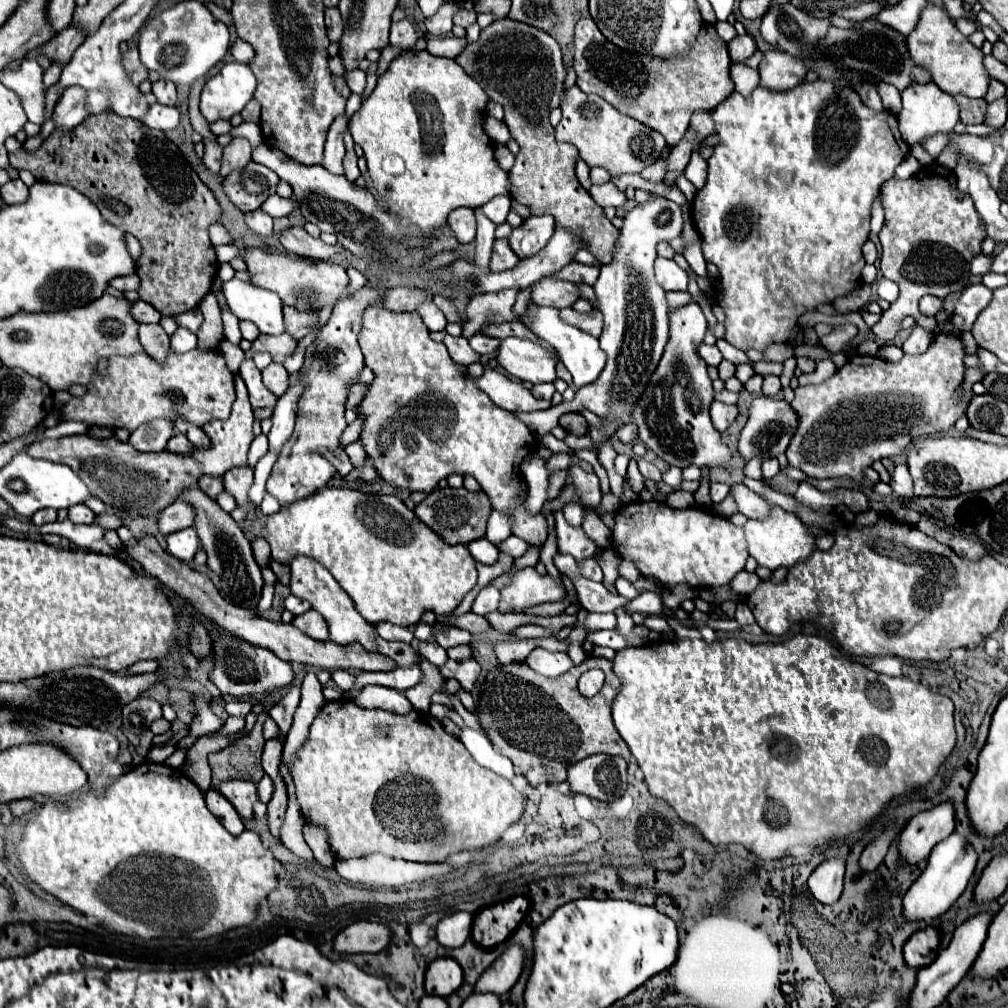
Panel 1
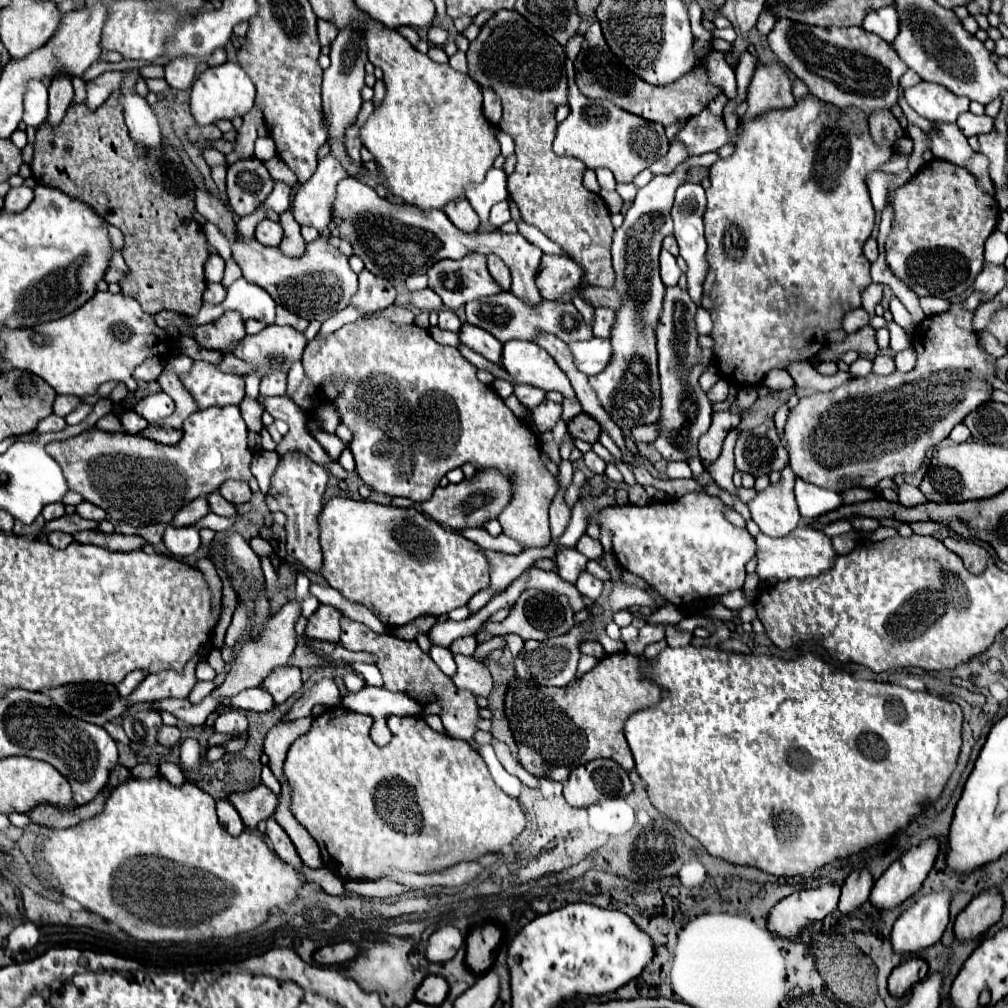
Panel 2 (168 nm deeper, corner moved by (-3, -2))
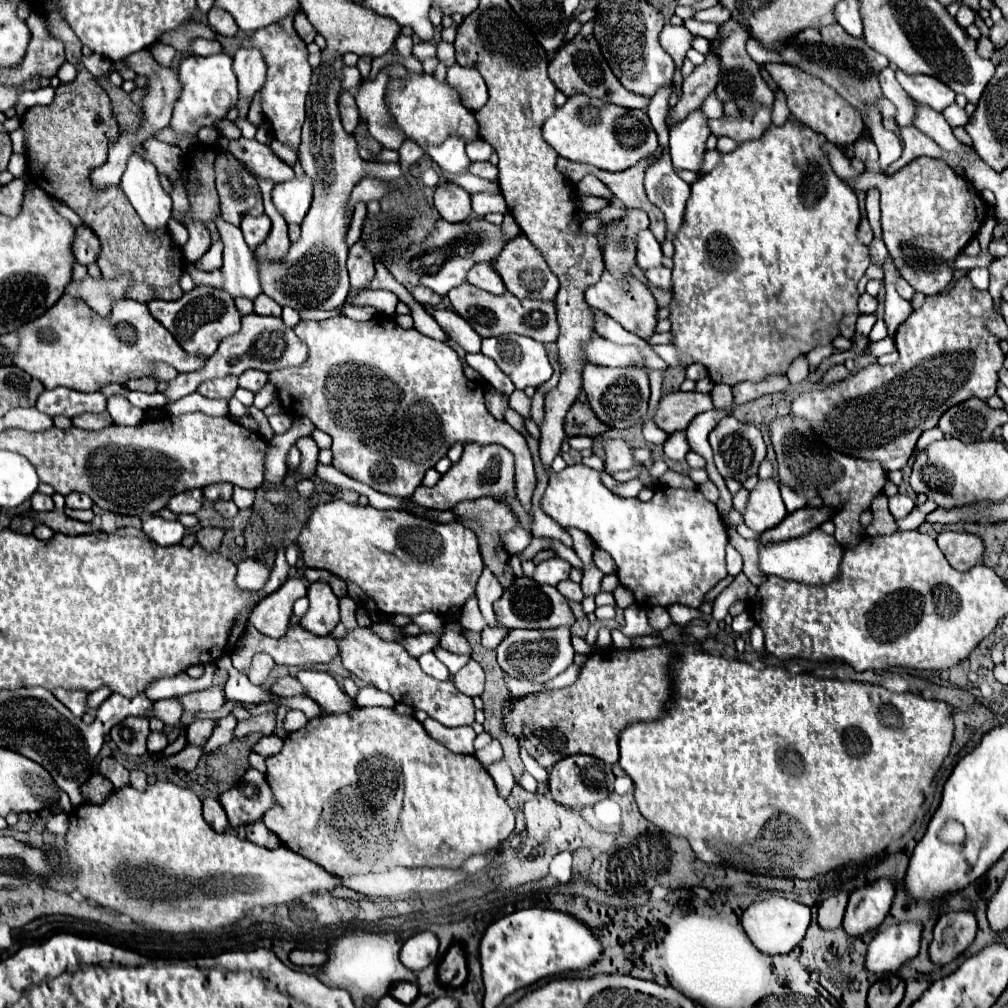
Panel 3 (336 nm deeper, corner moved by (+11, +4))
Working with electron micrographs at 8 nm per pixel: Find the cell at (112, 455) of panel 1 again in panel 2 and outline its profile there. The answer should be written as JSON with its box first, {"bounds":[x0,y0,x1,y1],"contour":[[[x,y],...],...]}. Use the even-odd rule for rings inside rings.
{"bounds":[46,406,254,526],"contour":[[[214,406],[190,414],[184,424],[184,436],[174,446],[164,446],[154,440],[130,436],[124,432],[102,432],[98,428],[90,428],[88,432],[72,436],[70,440],[54,440],[46,444],[46,452],[60,464],[64,478],[74,492],[106,510],[108,518],[132,522],[132,526],[146,526],[154,522],[170,524],[176,514],[176,500],[178,508],[182,508],[198,496],[208,496],[216,492],[222,482],[230,478],[248,482],[252,478],[250,464],[254,458],[252,450],[248,448],[248,428],[238,406]]]}

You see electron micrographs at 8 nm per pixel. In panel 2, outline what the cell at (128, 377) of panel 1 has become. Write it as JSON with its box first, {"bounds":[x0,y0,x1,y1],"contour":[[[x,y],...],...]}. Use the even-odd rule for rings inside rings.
{"bounds":[182,362,244,410],"contour":[[[194,362],[192,370],[182,378],[182,384],[192,392],[200,410],[204,410],[208,406],[240,404],[244,398],[244,378],[236,376],[236,374],[224,374],[216,366],[212,366],[210,362]]]}

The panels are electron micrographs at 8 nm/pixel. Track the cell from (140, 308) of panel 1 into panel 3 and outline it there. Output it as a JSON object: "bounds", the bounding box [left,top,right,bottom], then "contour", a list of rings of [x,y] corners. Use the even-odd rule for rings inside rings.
{"bounds":[148,286,240,356],"contour":[[[196,286],[192,292],[184,294],[176,302],[152,300],[148,304],[150,314],[178,340],[178,344],[190,354],[212,356],[222,338],[232,336],[240,330],[240,312],[234,306],[234,300],[220,288]]]}

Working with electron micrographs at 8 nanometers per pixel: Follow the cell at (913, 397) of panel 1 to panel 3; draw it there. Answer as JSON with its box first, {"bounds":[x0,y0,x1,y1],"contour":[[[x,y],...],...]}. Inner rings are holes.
{"bounds":[792,276,1004,472],"contour":[[[968,276],[960,278],[948,292],[926,296],[922,308],[914,310],[896,330],[894,342],[899,353],[896,364],[872,364],[834,386],[804,392],[792,400],[792,416],[808,420],[812,432],[818,434],[820,440],[836,452],[842,452],[846,456],[852,454],[854,458],[862,460],[880,462],[884,472],[902,470],[908,458],[914,454],[916,442],[922,436],[922,432],[938,426],[940,416],[948,408],[974,396],[980,400],[988,400],[996,394],[998,370],[1002,368],[1004,354],[998,346],[998,338],[994,338],[986,328],[990,308],[992,296],[988,292],[974,290]]]}

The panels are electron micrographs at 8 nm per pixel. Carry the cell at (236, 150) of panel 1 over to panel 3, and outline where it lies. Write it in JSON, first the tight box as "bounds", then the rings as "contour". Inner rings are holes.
{"bounds":[234,48,266,102],"contour":[[[240,48],[234,54],[234,74],[238,78],[240,98],[244,98],[246,102],[252,102],[254,94],[262,88],[262,84],[266,80],[264,60],[260,60],[258,52]]]}

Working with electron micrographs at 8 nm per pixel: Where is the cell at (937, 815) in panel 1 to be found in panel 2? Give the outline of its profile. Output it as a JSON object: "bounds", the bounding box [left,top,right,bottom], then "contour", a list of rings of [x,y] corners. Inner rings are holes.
{"bounds":[870,838,938,910],"contour":[[[930,838],[896,860],[876,882],[870,894],[870,904],[878,910],[894,910],[914,892],[920,890],[926,874],[938,856],[938,842]]]}

